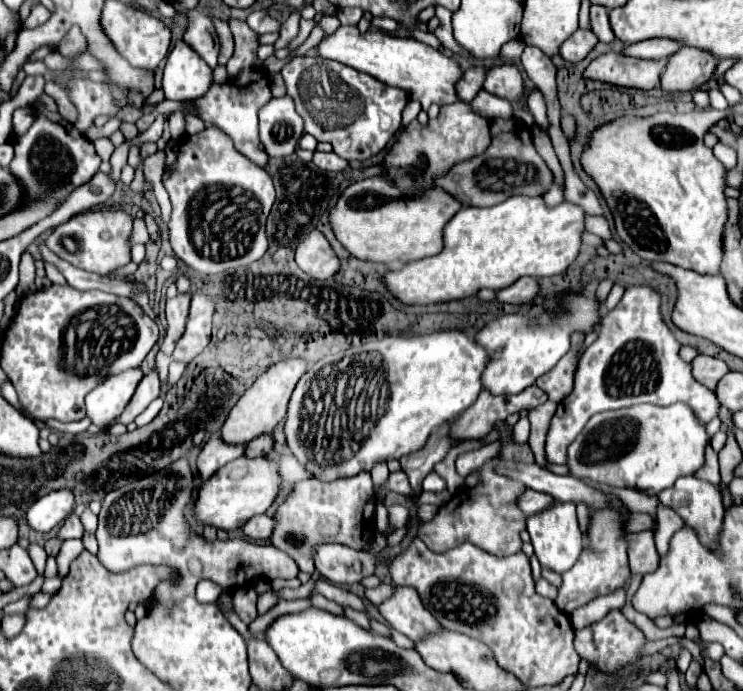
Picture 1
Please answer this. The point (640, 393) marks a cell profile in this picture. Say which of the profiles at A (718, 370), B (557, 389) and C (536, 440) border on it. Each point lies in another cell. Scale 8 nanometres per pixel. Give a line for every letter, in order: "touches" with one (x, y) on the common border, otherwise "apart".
A: touches (697, 380)
B: touches (573, 383)
C: touches (545, 434)

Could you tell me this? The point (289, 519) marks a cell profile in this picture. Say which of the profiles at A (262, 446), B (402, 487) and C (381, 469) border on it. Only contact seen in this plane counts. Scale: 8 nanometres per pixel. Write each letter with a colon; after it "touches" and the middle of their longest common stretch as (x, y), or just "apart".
A: apart
B: touches (375, 498)
C: touches (371, 480)

